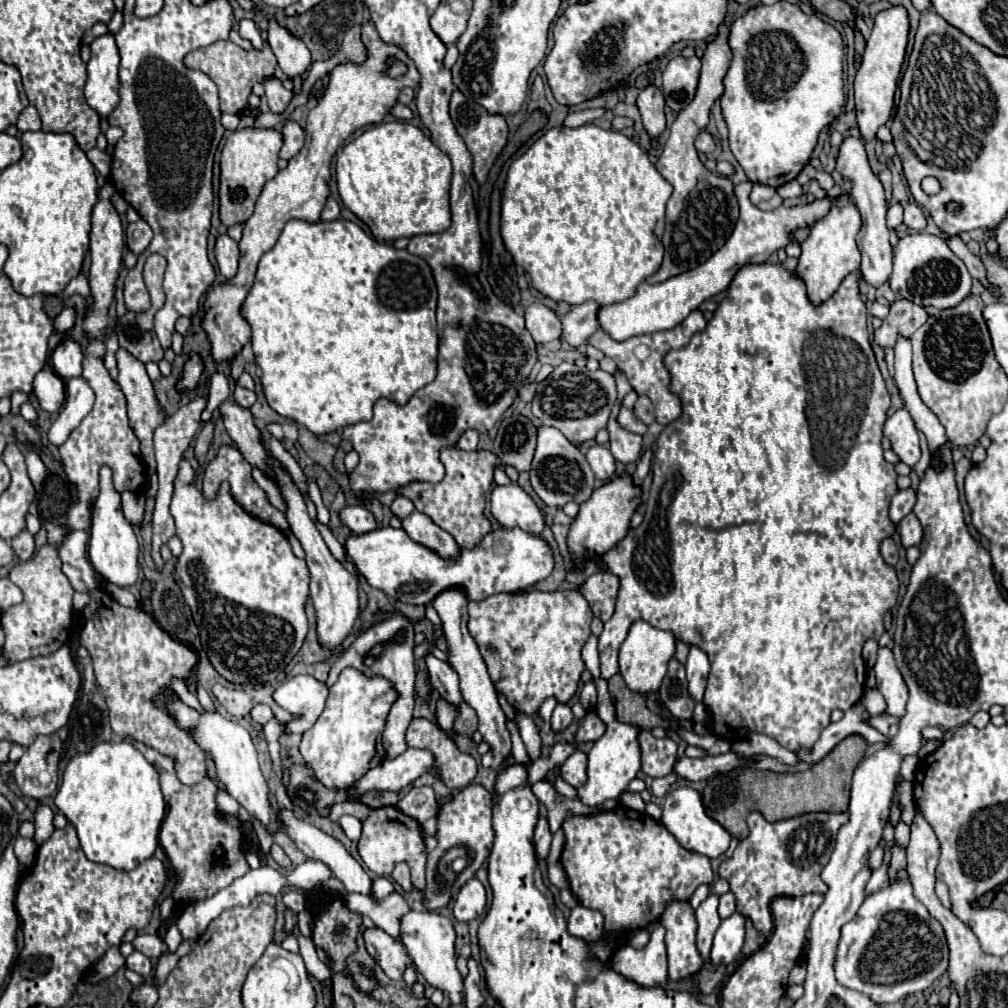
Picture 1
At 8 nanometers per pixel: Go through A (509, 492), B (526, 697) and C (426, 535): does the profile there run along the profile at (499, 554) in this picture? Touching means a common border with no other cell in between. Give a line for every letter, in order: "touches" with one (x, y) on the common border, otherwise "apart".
A: touches (522, 530)
B: touches (492, 594)
C: touches (429, 547)

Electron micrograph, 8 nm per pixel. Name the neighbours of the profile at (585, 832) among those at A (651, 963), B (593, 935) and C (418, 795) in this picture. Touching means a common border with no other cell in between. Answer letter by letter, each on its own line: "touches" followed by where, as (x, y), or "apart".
A: touches (614, 952)
B: touches (601, 914)
C: apart

